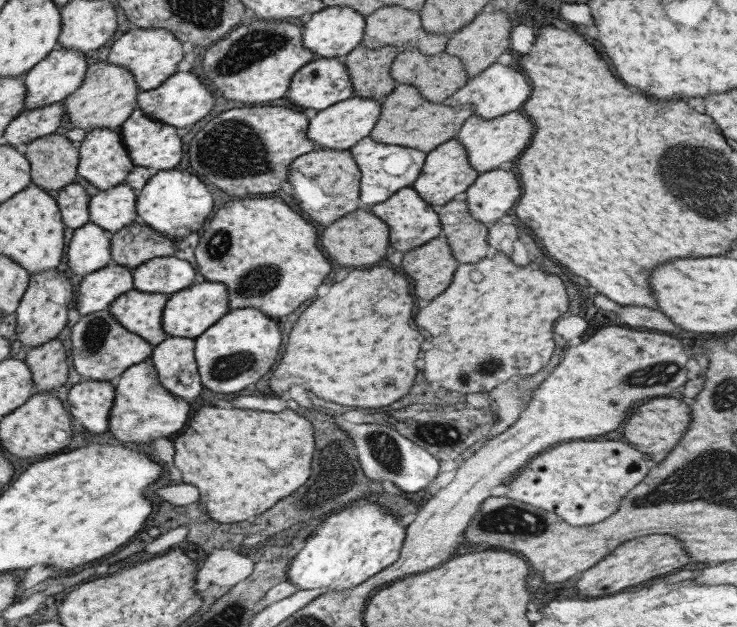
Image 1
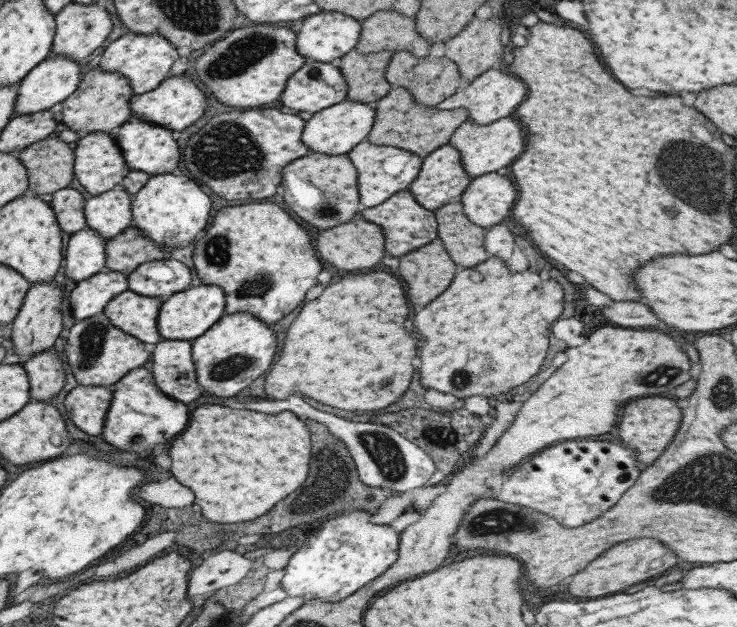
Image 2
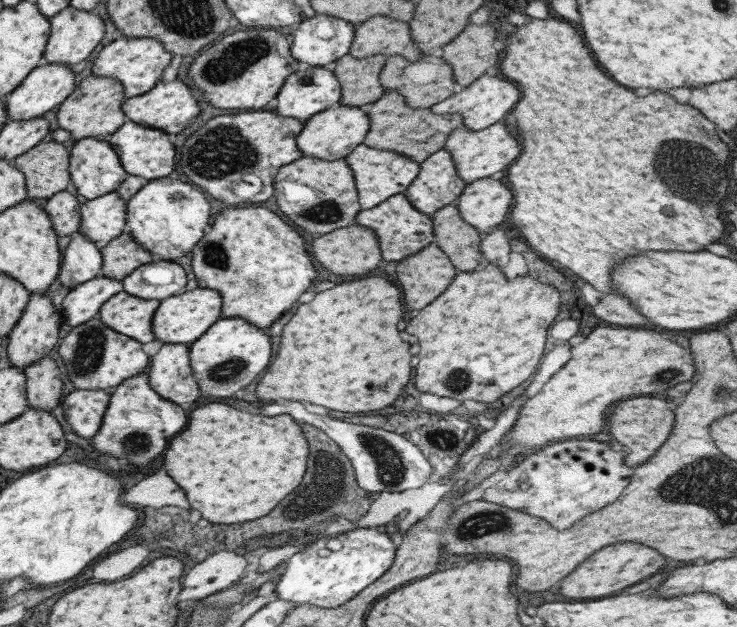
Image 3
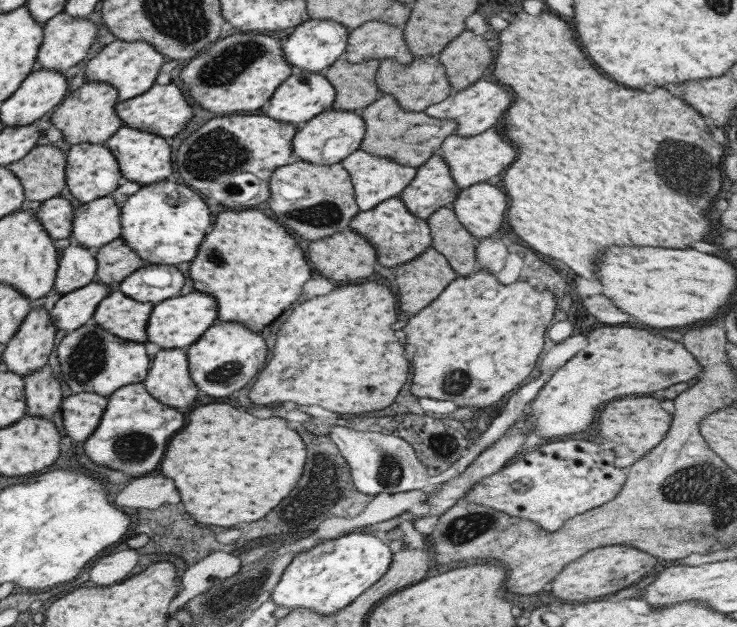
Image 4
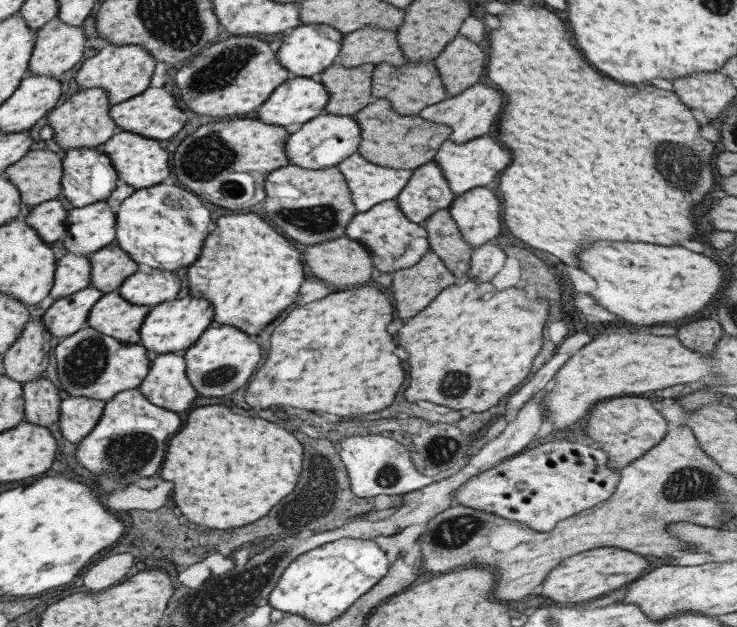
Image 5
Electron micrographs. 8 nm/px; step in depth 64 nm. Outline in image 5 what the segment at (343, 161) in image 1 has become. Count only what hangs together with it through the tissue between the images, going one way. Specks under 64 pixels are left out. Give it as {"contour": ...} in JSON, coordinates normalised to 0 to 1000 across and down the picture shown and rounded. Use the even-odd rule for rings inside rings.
{"contour":[[[392,262],[369,271],[357,290],[360,325],[354,348],[379,367],[379,373],[398,380],[407,396],[452,383],[467,373],[471,356],[482,341],[482,330],[457,263],[438,270],[417,270]]]}

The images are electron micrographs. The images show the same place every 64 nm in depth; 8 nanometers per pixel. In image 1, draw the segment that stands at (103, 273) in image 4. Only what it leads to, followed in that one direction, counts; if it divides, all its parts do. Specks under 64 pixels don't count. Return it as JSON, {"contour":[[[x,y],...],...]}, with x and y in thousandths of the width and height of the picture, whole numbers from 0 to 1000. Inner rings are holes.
{"contour":[[[183,351],[152,372],[149,419],[180,431],[205,411],[232,408],[240,399],[240,389],[243,383],[221,378],[194,352]]]}

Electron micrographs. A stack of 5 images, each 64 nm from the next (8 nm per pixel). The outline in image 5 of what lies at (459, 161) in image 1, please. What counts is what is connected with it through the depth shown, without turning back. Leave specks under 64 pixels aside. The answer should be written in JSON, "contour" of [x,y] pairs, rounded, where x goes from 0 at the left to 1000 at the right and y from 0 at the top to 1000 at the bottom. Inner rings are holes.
{"contour":[[[583,257],[559,270],[536,324],[555,352],[571,357],[590,337],[608,332],[616,314],[598,266]]]}

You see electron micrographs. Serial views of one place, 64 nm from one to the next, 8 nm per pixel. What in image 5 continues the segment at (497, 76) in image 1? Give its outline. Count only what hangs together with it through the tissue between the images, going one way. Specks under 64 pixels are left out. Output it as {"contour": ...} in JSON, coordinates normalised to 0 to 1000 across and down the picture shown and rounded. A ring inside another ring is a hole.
{"contour":[[[647,131],[635,137],[619,153],[579,169],[567,183],[582,195],[601,198],[612,204],[612,214],[608,220],[617,228],[628,228],[661,212],[661,204],[674,191],[674,182],[680,179],[680,169],[682,169],[682,150],[664,140],[658,132]]]}

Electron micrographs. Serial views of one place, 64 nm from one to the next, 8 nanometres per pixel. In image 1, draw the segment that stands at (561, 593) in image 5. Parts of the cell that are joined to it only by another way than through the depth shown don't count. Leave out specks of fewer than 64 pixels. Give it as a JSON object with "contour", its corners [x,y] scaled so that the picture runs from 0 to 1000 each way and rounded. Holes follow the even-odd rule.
{"contour":[[[882,852],[858,858],[836,871],[821,890],[786,915],[780,938],[791,951],[832,947],[843,938],[862,935],[881,922],[915,914],[915,909],[923,909],[921,906],[927,906],[936,895],[935,882],[927,876],[921,858],[913,853]]]}

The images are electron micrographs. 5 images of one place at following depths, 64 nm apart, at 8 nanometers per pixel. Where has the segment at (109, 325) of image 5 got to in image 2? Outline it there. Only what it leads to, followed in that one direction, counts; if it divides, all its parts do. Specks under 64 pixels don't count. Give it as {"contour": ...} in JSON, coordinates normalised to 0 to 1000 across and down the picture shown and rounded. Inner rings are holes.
{"contour":[[[172,461],[151,475],[138,496],[151,512],[151,518],[161,523],[161,526],[176,533],[197,549],[210,549],[218,542],[216,528],[213,528],[213,498],[216,498],[216,488],[221,485],[223,477],[217,472],[189,470]]]}

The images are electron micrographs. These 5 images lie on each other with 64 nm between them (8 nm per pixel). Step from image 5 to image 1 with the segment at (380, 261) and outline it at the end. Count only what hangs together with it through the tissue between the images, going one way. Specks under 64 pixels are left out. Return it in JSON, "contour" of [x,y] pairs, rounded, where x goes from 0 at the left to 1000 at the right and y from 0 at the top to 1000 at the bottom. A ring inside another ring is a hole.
{"contour":[[[547,298],[535,306],[524,321],[503,327],[498,333],[525,357],[528,392],[541,400],[552,402],[566,391],[588,383],[598,372],[592,330],[577,324],[560,298]]]}

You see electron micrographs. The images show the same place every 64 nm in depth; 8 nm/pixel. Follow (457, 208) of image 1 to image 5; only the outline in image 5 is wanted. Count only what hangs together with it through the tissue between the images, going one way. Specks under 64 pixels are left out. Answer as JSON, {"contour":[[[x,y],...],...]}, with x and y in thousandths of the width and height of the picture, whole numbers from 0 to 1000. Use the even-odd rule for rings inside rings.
{"contour":[[[607,332],[596,333],[574,352],[579,368],[579,386],[585,402],[590,404],[601,423],[612,432],[621,448],[631,445],[636,434],[639,391],[628,384],[628,375]]]}

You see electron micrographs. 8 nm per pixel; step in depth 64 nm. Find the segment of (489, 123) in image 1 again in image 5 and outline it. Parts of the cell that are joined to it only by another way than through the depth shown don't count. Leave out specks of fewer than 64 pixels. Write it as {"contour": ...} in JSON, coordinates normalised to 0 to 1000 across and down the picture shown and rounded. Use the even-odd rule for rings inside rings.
{"contour":[[[658,212],[628,228],[617,228],[609,220],[604,222],[585,258],[598,266],[601,282],[615,313],[623,313],[628,309],[628,305],[646,297],[657,298],[658,293],[666,290],[688,265],[691,255],[693,255],[693,246],[688,246],[688,236],[677,233],[662,212]]]}

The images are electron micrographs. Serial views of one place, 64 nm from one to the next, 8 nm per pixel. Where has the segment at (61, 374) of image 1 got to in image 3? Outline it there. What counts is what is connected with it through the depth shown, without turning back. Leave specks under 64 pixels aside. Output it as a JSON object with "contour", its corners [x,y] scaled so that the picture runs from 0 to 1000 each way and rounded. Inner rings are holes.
{"contour":[[[61,566],[37,582],[31,595],[37,648],[66,656],[80,644],[85,611],[83,611],[83,590],[75,574]]]}

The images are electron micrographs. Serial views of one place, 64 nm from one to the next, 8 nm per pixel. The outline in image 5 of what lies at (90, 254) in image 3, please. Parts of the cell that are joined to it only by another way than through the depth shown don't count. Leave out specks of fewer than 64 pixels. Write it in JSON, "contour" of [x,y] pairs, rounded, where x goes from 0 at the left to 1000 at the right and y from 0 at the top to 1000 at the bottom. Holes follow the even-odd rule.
{"contour":[[[91,400],[76,416],[72,453],[65,470],[72,480],[104,466],[122,453],[123,419],[115,407]]]}

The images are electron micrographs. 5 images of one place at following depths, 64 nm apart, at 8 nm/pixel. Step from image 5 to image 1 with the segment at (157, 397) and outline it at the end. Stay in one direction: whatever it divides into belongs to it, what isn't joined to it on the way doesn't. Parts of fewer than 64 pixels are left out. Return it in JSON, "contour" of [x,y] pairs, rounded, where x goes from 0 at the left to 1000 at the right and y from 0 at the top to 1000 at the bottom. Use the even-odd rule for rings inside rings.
{"contour":[[[225,536],[206,553],[204,565],[216,611],[255,641],[274,619],[262,571],[262,552],[262,541]]]}

